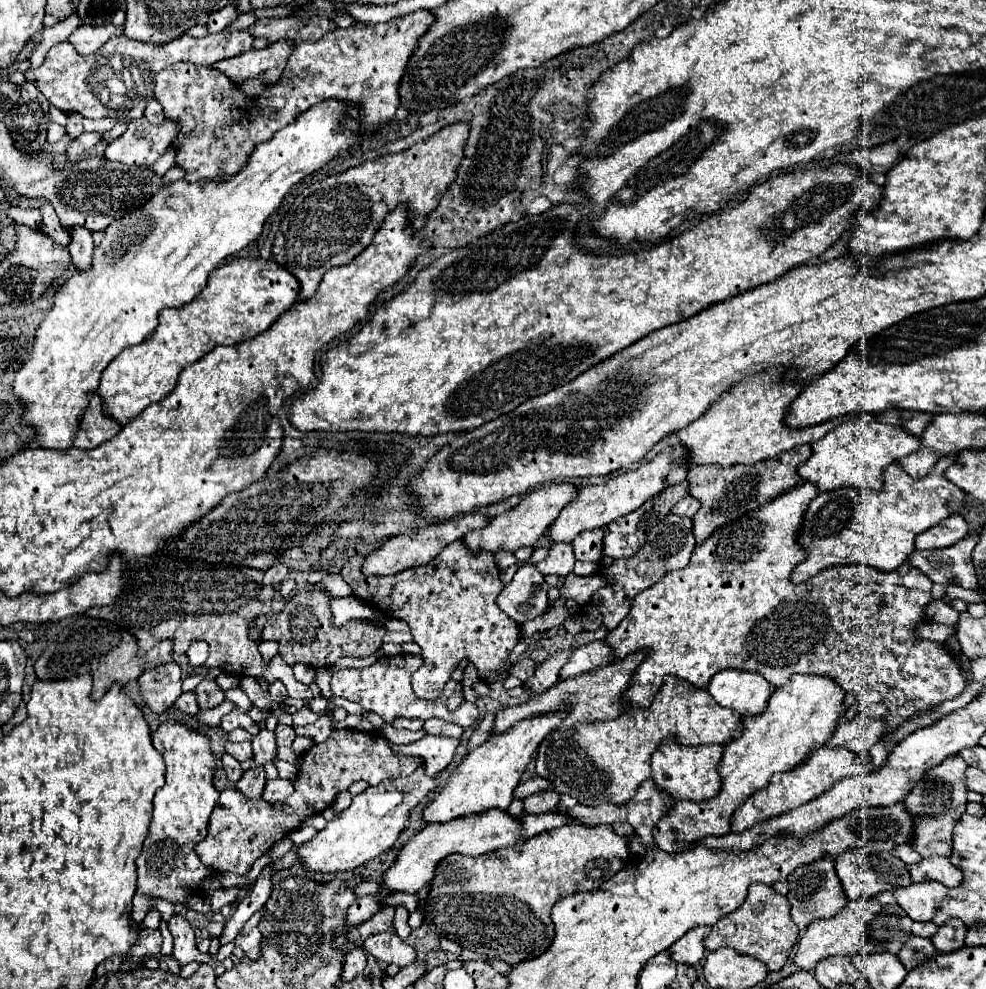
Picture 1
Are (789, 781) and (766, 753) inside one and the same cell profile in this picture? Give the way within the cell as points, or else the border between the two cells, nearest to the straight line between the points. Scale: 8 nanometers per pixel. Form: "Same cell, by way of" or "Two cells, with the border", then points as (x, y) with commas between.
Two cells, with the border (751, 797), (751, 795), (766, 789), (771, 782), (771, 777), (775, 773), (793, 770), (797, 765), (804, 763), (812, 755), (813, 751), (816, 751)

